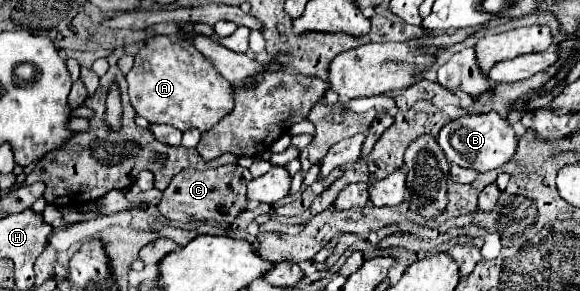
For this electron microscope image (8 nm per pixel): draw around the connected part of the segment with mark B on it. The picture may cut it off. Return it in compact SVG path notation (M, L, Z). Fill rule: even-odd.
M497 112L465 114L455 120L449 120L437 134L437 142L443 148L449 162L465 166L465 168L473 168L477 172L501 168L505 162L511 160L517 148L517 136L513 128Z

